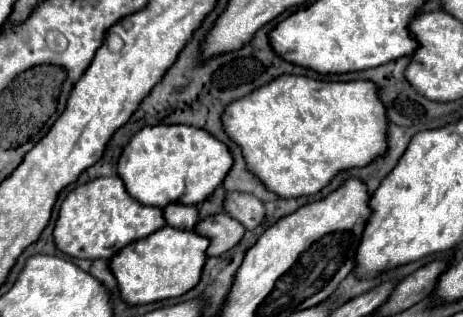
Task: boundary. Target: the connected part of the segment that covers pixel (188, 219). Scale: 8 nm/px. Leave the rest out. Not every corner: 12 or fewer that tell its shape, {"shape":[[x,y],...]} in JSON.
{"shape":[[171,204],[165,210],[167,224],[195,230],[199,210],[195,206]]}

